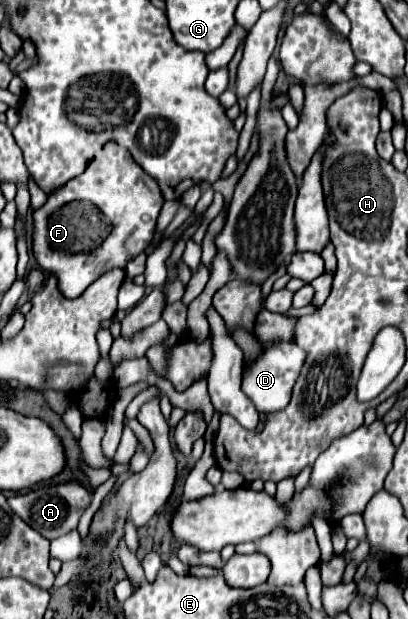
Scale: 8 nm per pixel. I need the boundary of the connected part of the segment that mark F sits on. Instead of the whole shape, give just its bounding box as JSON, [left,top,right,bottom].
[33,142,163,298]

